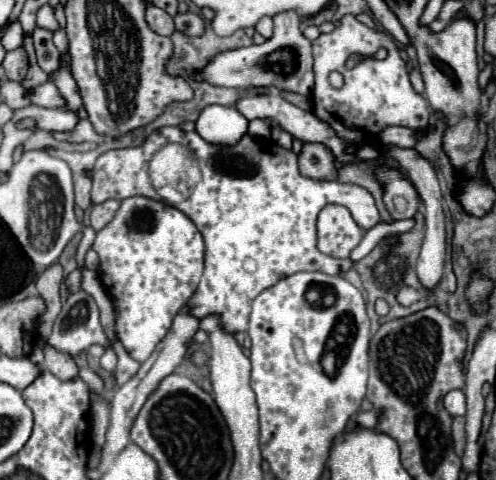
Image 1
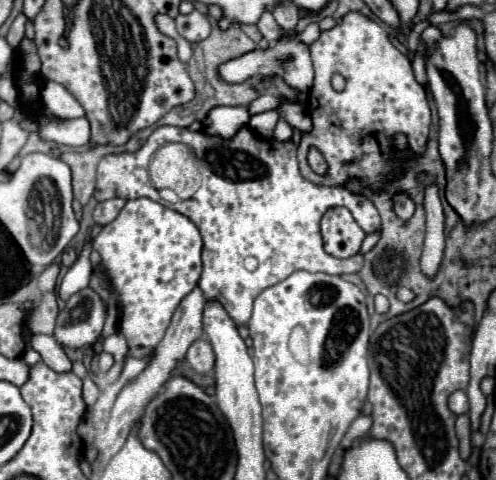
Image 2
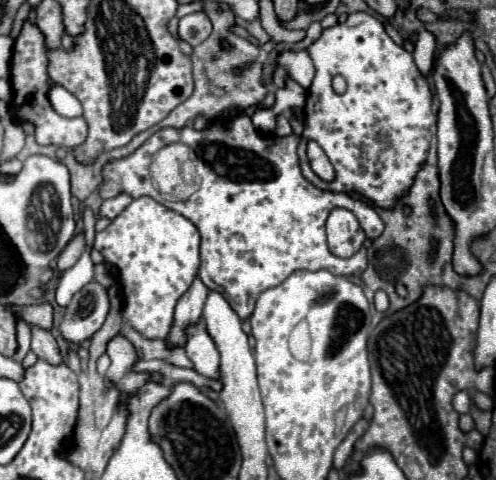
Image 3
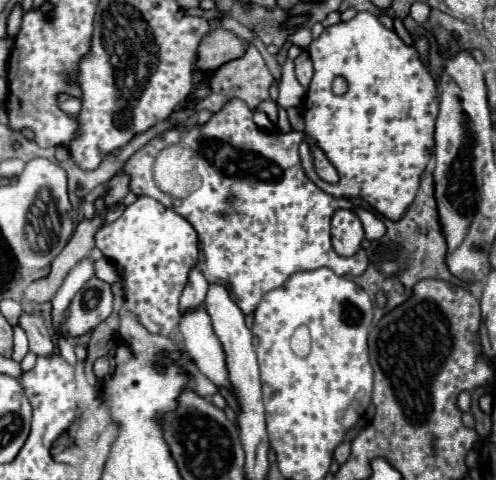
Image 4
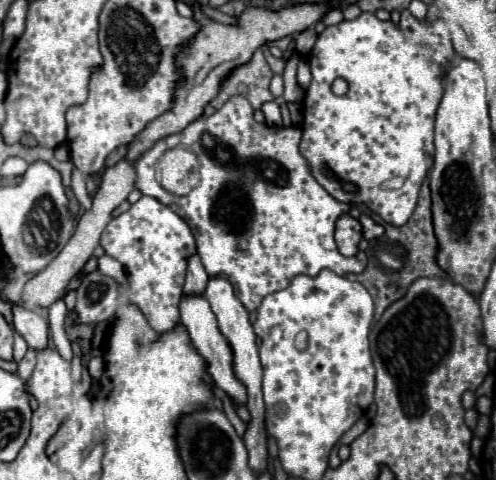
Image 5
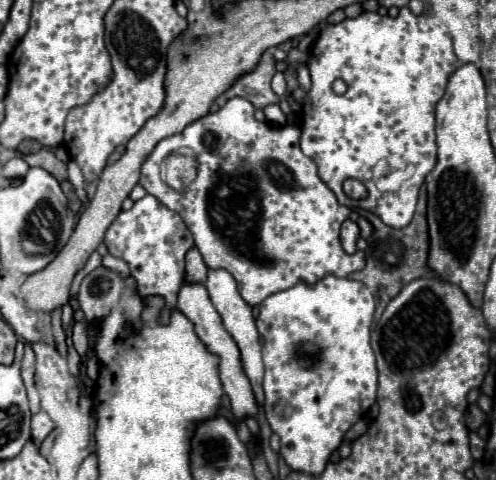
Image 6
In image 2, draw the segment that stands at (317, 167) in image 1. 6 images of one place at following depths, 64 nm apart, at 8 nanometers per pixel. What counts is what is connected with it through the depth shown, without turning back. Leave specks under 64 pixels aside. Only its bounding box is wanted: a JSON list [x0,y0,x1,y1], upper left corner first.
[298,12,432,192]

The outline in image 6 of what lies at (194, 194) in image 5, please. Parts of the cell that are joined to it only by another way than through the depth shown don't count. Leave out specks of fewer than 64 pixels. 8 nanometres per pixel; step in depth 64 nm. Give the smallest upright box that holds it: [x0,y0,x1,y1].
[140,98,366,306]

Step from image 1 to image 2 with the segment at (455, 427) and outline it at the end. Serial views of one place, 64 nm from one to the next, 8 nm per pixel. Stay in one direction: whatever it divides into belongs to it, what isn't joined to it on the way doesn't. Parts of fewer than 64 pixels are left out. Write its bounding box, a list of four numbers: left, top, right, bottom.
[456,414,472,460]

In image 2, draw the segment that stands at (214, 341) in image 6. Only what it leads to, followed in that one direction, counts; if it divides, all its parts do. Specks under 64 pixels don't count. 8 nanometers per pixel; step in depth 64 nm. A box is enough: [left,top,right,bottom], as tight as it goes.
[186,338,216,374]

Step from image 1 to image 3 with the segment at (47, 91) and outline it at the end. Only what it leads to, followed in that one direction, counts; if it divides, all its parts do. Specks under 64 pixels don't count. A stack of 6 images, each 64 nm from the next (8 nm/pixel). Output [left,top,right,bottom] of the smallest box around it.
[50,86,82,118]

